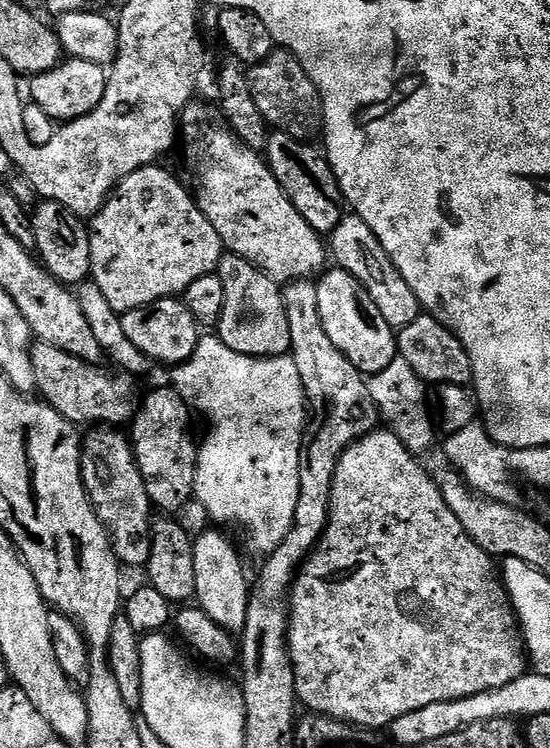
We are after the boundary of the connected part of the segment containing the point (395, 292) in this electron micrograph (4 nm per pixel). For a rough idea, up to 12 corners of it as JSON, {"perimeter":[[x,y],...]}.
{"perimeter":[[360,216],[330,234],[335,267],[394,330],[422,315],[414,290]]}

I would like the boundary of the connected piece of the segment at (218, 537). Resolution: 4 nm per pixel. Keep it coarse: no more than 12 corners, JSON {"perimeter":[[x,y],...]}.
{"perimeter":[[220,532],[192,542],[198,607],[243,633],[250,576]]}

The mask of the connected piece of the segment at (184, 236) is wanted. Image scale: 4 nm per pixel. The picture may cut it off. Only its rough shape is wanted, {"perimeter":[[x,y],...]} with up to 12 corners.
{"perimeter":[[159,163],[90,220],[118,313],[213,275],[218,230]]}

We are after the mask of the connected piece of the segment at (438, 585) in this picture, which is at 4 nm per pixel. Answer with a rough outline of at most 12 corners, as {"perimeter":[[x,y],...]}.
{"perimeter":[[392,430],[292,581],[309,713],[384,730],[530,664],[497,561]]}

